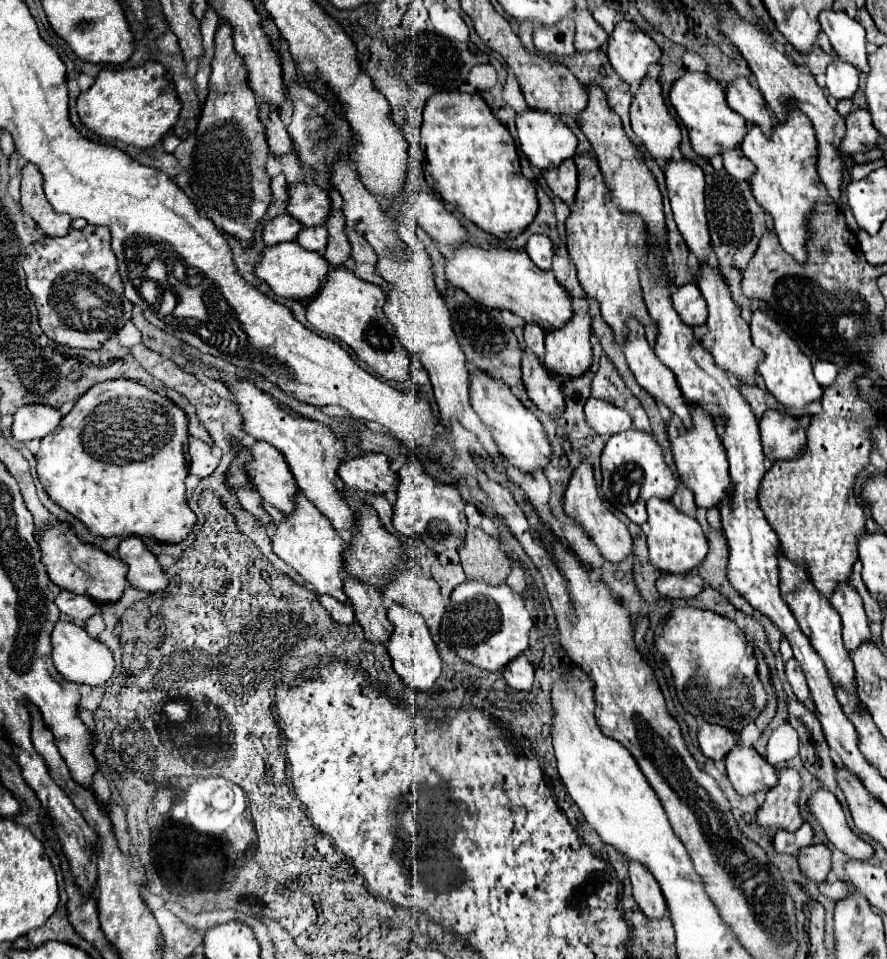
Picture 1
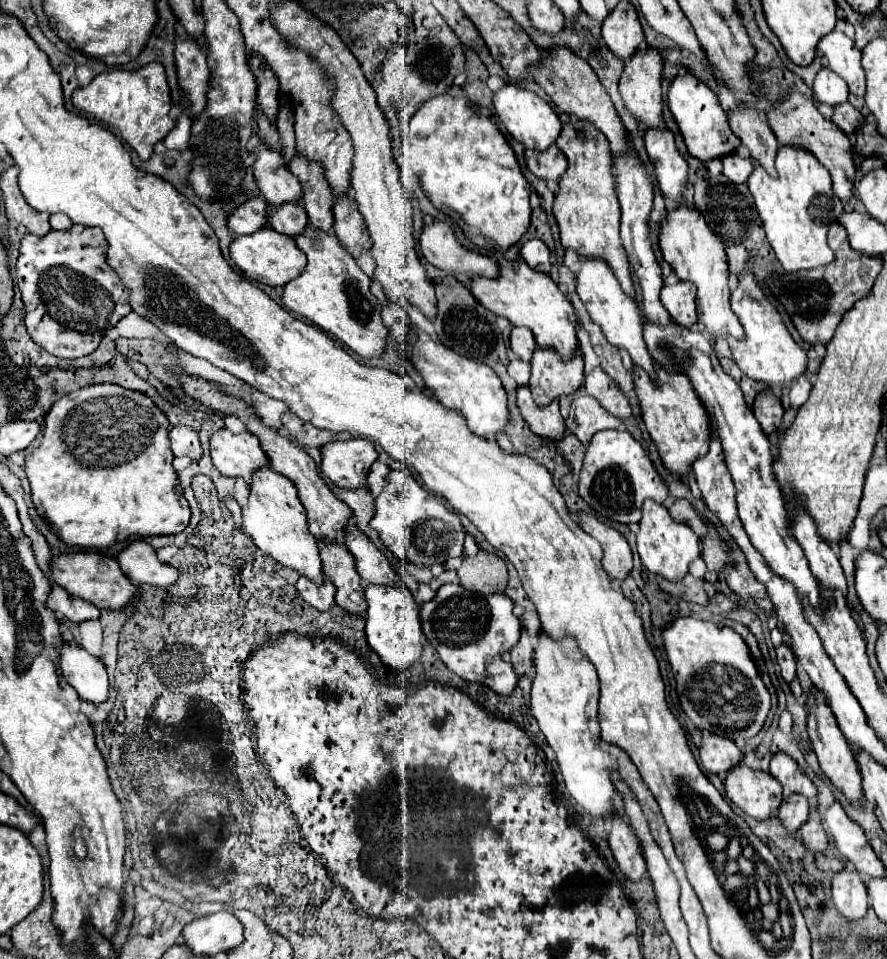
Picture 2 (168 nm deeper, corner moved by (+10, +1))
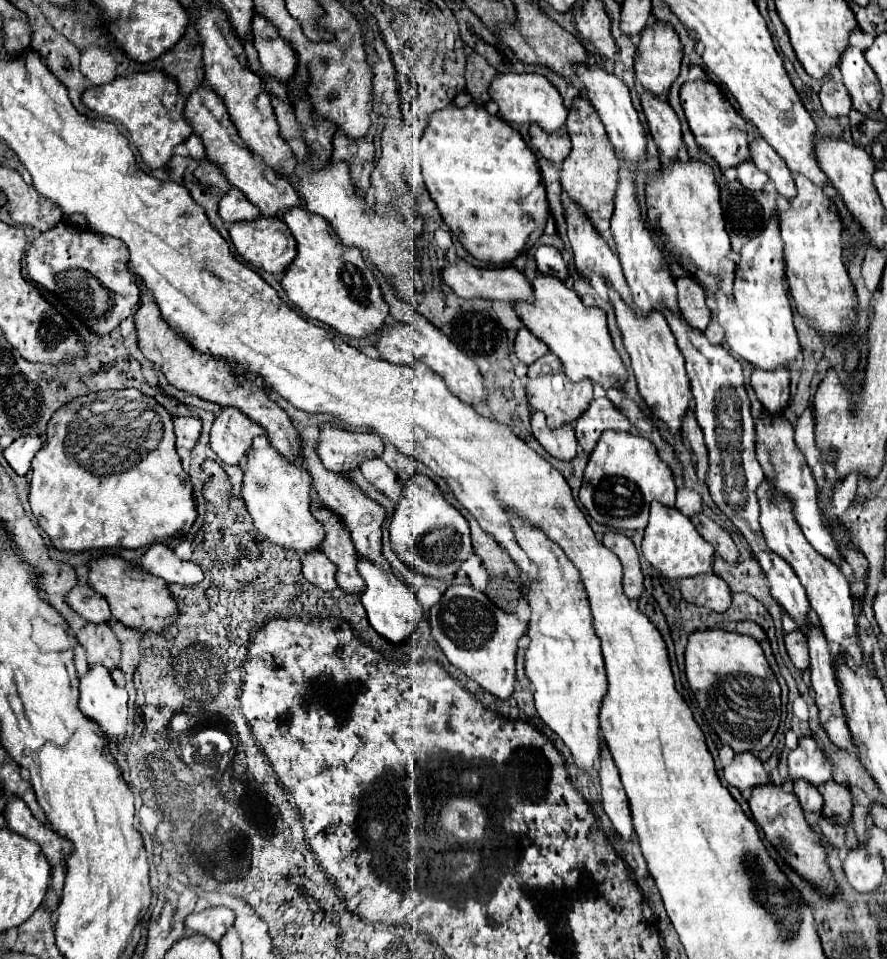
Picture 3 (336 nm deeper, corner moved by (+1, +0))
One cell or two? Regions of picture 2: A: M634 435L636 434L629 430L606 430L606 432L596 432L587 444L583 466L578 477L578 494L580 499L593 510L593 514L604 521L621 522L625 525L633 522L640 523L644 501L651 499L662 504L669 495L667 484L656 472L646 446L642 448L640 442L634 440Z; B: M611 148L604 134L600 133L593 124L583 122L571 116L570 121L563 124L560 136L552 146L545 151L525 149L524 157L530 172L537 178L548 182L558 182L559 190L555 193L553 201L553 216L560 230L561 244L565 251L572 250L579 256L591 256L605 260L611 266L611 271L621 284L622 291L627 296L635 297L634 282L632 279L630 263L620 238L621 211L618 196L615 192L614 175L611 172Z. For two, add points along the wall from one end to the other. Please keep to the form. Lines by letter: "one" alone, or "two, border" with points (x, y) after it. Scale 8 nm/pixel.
A: one
B: two, border (555, 143), (565, 155), (567, 162), (567, 167), (560, 176), (559, 181)

